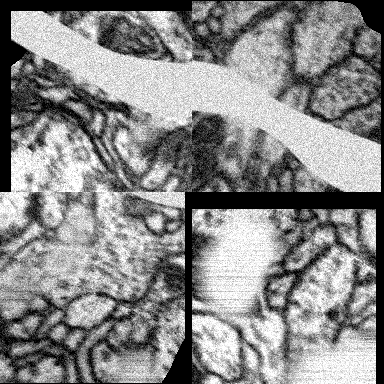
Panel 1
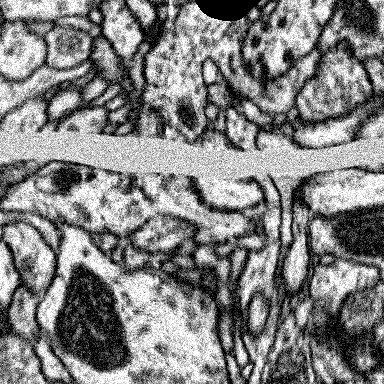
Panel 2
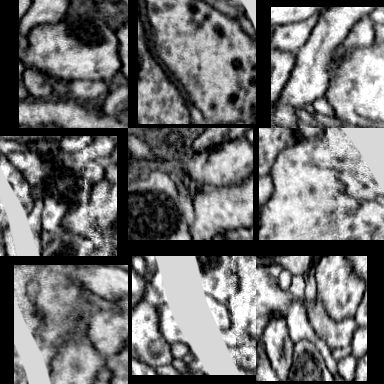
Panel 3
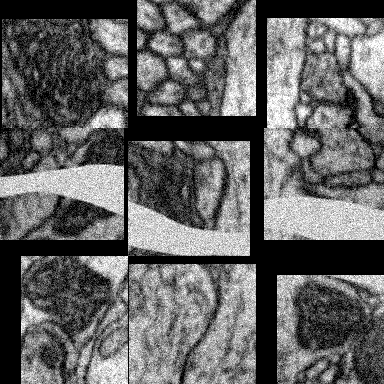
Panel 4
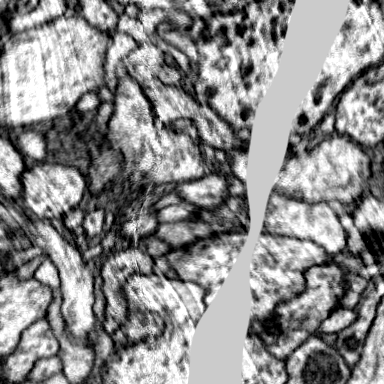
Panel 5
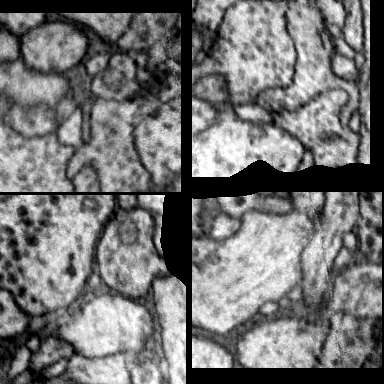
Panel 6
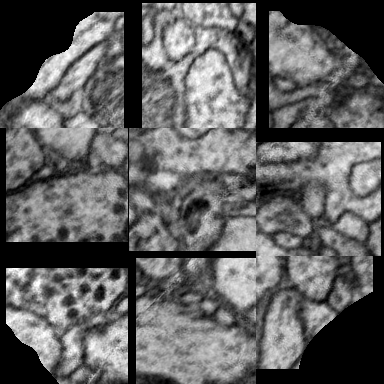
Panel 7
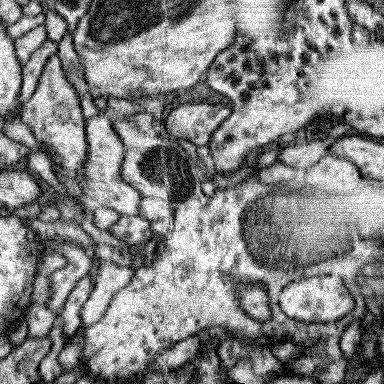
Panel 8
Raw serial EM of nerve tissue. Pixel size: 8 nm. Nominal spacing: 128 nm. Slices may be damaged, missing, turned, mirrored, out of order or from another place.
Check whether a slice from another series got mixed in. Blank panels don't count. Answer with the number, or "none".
4

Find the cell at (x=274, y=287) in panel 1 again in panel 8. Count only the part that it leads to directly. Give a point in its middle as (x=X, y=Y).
(x=133, y=230)

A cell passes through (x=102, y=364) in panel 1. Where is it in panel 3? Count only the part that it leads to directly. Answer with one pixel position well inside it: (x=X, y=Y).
(x=106, y=198)

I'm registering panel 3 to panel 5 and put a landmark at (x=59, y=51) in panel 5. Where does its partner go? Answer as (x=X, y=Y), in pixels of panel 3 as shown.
(x=348, y=65)

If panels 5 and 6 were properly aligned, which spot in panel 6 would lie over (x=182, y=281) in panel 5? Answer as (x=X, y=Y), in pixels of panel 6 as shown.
(x=219, y=68)

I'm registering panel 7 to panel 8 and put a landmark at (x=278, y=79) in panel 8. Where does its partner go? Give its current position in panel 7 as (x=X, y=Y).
(x=68, y=221)

